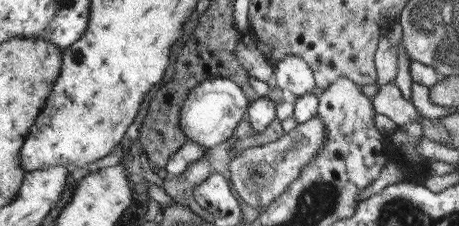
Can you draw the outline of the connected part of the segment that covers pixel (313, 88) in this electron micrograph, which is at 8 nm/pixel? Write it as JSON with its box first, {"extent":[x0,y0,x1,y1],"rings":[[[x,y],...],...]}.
{"extent":[271,56,319,98],"rings":[[[287,56],[283,62],[273,64],[271,78],[271,82],[281,88],[281,92],[289,90],[295,98],[319,92],[313,70],[299,56]]]}

